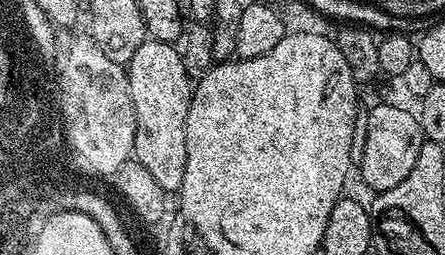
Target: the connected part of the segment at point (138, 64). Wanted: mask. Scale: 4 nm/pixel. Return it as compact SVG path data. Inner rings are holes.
M146 38L135 57L127 64L129 84L131 85L131 105L135 105L135 145L133 158L143 169L155 177L155 182L166 193L180 192L183 185L183 173L187 169L187 109L191 109L194 80L189 78L187 69L183 69L183 57L174 44L164 43L158 39Z

